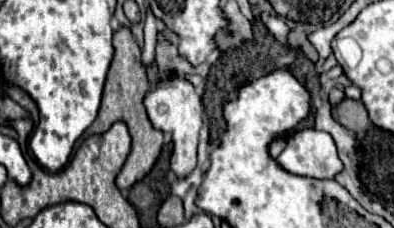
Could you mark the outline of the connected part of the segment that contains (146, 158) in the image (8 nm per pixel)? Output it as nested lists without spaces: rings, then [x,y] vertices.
[[[121,26],[113,34],[113,46],[115,46],[115,56],[113,56],[113,62],[111,62],[111,68],[107,74],[107,82],[105,82],[105,90],[103,90],[103,102],[101,102],[97,120],[89,128],[89,134],[99,134],[99,132],[107,130],[117,120],[127,122],[129,134],[133,138],[133,148],[131,148],[129,160],[123,164],[121,172],[117,174],[117,186],[123,190],[123,188],[131,188],[135,182],[143,180],[149,174],[155,160],[159,158],[159,152],[163,146],[163,132],[153,128],[153,124],[147,118],[145,106],[143,106],[143,98],[147,94],[149,82],[147,82],[145,68],[141,64],[141,48],[137,46],[131,30]]]

